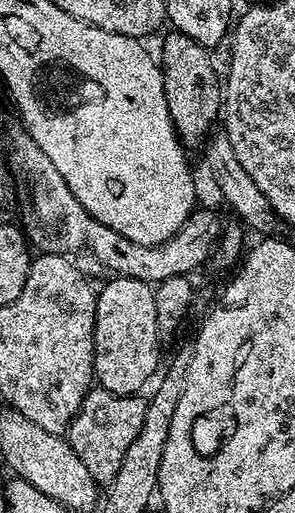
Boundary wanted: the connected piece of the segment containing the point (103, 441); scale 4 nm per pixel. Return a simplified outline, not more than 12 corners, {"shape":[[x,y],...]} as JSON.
{"shape":[[89,389],[66,440],[98,483],[142,428],[143,396]]}

